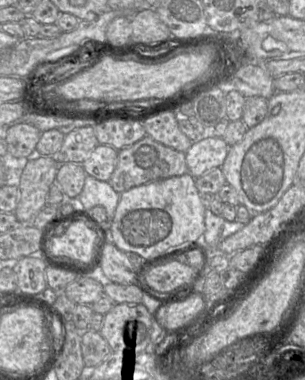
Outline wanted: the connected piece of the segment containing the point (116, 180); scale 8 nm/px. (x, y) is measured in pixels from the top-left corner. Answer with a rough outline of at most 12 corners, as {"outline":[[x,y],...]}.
{"outline":[[146,135],[119,150],[108,182],[122,193],[188,173],[185,152]]}

